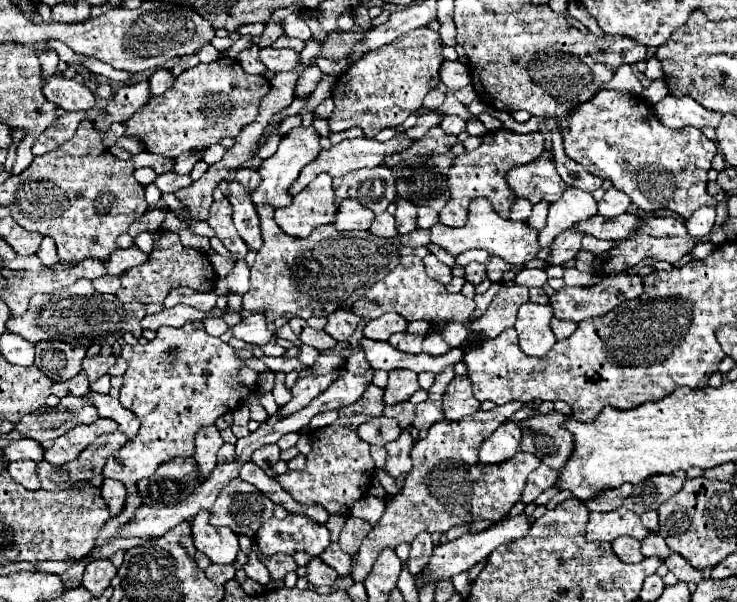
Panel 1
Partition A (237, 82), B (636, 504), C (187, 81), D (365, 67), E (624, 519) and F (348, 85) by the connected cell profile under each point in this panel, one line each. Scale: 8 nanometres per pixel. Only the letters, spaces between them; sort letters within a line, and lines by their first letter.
A C
B
D F
E

